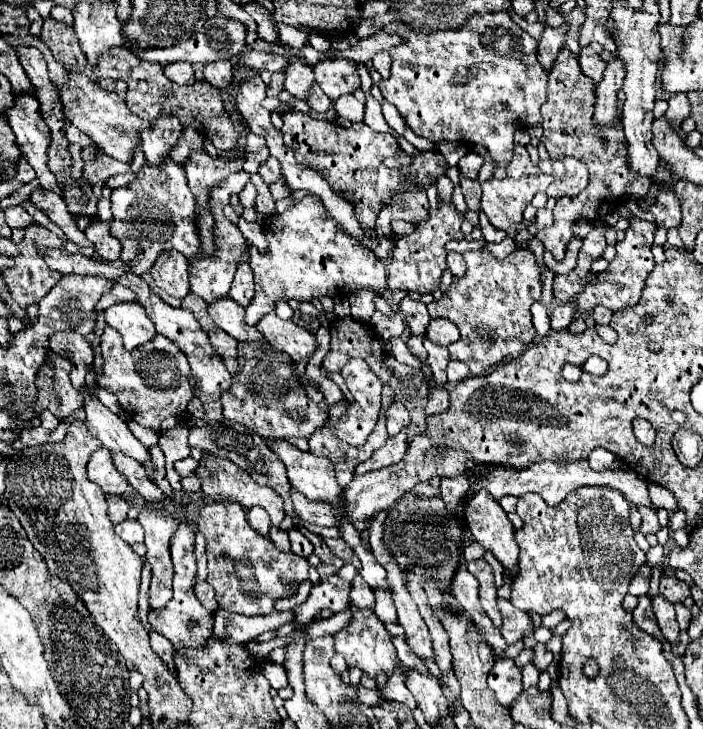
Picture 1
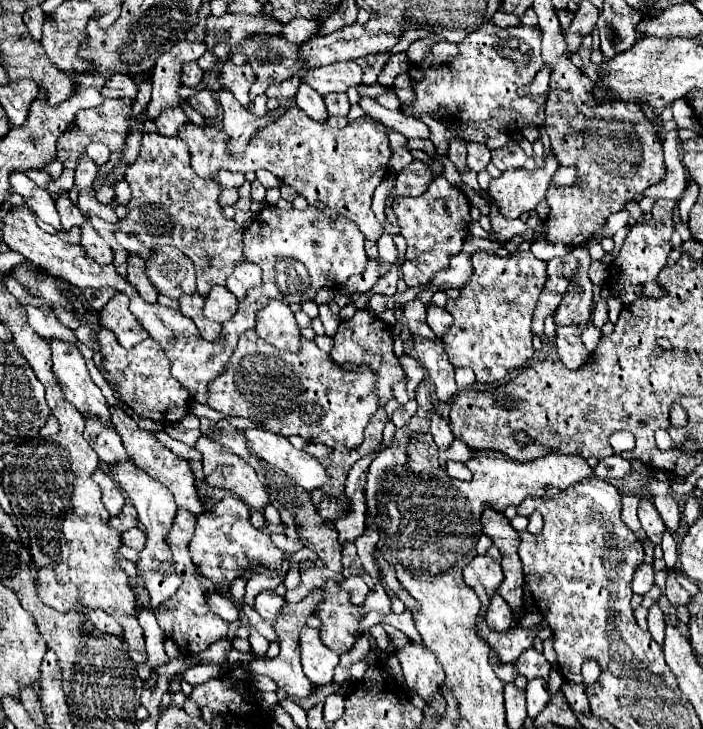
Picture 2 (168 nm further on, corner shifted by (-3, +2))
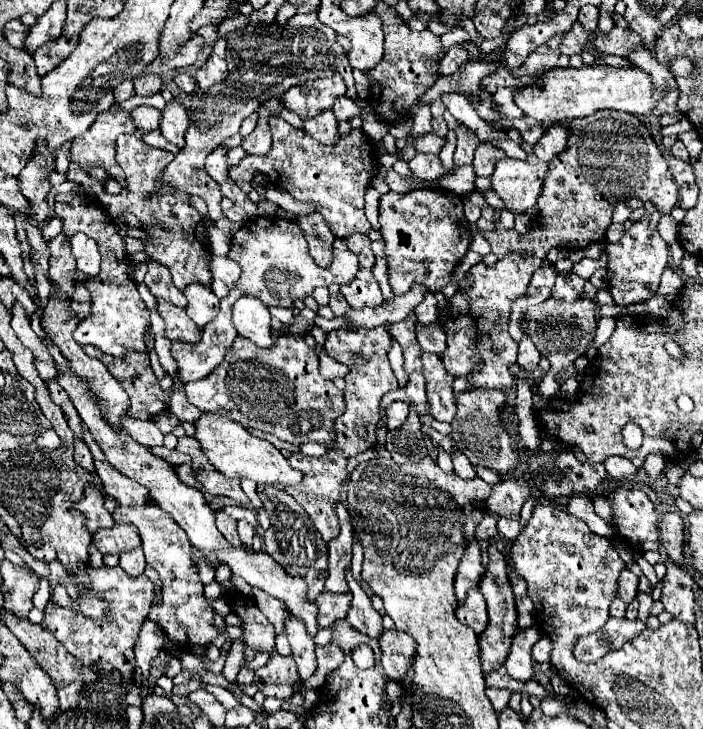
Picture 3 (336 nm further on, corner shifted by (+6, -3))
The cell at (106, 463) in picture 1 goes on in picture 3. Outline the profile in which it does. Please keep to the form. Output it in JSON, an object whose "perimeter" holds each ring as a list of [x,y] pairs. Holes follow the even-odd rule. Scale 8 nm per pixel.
{"perimeter":[[[95,485],[85,487],[85,497],[75,505],[87,517],[87,529],[95,533],[101,527],[113,527],[111,513],[105,509],[105,497]]]}

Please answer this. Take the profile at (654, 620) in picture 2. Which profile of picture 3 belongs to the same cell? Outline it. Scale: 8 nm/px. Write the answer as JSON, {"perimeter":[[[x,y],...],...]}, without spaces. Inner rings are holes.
{"perimeter":[[[639,593],[639,621],[647,621],[647,617],[651,617],[651,605],[653,605],[653,599],[649,595],[643,595]]]}

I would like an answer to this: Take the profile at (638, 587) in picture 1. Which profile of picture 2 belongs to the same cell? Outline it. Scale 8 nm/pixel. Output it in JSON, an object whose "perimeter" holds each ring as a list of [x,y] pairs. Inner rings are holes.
{"perimeter":[[[640,564],[636,568],[636,574],[634,574],[634,582],[632,582],[632,590],[634,594],[640,594],[644,596],[654,584],[654,568],[652,564]]]}

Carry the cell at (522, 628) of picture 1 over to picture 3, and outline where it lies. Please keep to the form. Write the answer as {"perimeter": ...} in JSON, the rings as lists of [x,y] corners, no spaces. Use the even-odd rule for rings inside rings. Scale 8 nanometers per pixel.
{"perimeter":[[[471,589],[467,593],[467,599],[459,603],[455,615],[463,625],[471,627],[477,635],[483,633],[487,627],[487,607],[485,607],[483,595],[477,589]]]}

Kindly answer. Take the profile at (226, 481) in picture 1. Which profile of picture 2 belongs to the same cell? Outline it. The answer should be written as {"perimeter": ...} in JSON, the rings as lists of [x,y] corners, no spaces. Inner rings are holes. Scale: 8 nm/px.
{"perimeter":[[[200,436],[194,448],[202,454],[206,482],[212,488],[224,488],[240,496],[250,508],[264,508],[268,504],[268,492],[256,478],[256,472],[242,458],[236,458],[222,444]]]}

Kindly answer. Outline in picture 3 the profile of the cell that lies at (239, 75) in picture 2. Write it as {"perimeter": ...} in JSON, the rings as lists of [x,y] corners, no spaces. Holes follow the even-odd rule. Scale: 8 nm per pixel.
{"perimeter":[[[215,53],[195,73],[195,79],[197,79],[197,85],[201,91],[207,91],[211,85],[221,83],[225,77],[227,77],[227,63],[225,63],[225,59],[217,57]]]}

